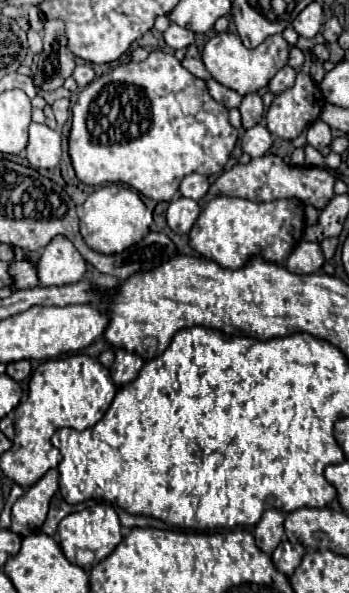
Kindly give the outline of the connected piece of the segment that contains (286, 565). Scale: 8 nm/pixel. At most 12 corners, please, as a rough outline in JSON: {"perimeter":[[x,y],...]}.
{"perimeter":[[287,539],[273,551],[275,567],[289,577],[305,555],[301,543]]}

